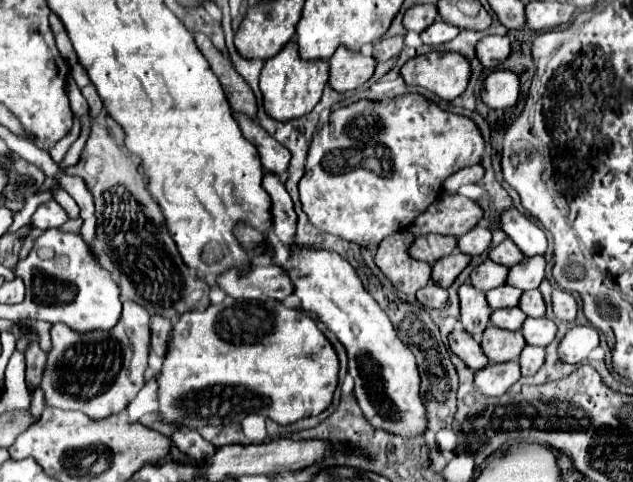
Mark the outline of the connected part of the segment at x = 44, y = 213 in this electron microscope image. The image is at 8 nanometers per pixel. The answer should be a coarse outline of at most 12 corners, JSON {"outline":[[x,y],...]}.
{"outline":[[55,200],[38,205],[32,229],[60,227],[68,221],[66,211]]}

